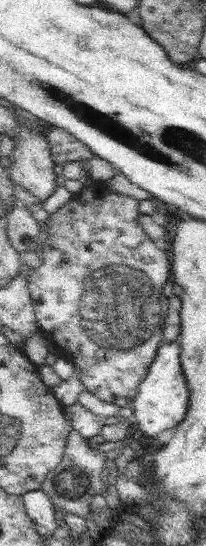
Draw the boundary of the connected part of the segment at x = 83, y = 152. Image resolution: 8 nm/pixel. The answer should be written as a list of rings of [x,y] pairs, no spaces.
[[[53,128],[49,138],[51,138],[54,159],[59,164],[65,165],[68,162],[81,160],[91,161],[95,158],[96,152],[68,130]]]

